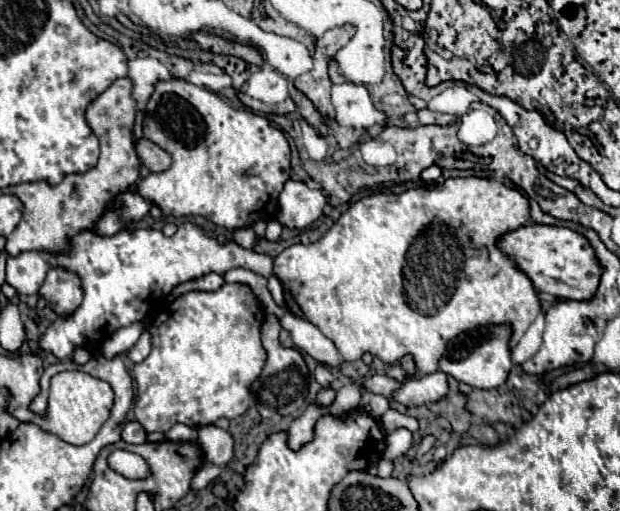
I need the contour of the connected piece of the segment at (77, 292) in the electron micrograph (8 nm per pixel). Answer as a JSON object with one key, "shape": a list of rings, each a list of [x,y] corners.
{"shape":[[[55,266],[47,272],[39,294],[57,314],[71,314],[83,302],[83,284],[75,272]]]}

